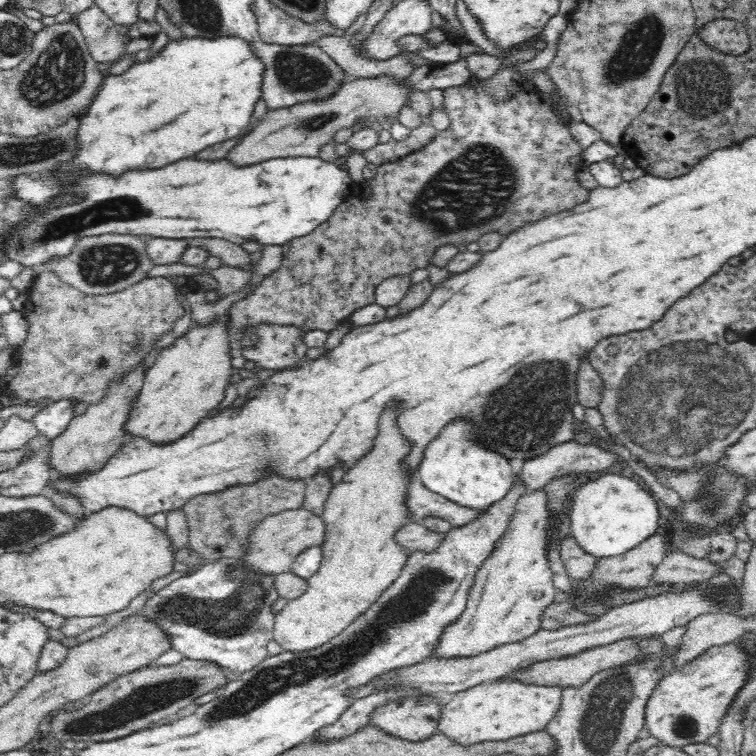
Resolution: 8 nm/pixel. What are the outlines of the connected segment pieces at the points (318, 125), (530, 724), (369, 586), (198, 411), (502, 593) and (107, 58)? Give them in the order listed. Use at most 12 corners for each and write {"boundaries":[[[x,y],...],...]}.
{"boundaries":[[[408,78],[349,79],[329,98],[270,109],[232,164],[320,158],[343,128],[411,107]],[[510,677],[454,693],[437,732],[470,746],[544,731],[560,687]],[[398,404],[326,500],[322,564],[275,616],[285,651],[340,635],[406,568],[413,449]],[[225,320],[158,352],[124,422],[170,444],[224,400]],[[524,494],[433,654],[476,656],[542,629],[549,550],[572,538]],[[93,4],[74,22],[92,59],[114,64],[127,36]]]}

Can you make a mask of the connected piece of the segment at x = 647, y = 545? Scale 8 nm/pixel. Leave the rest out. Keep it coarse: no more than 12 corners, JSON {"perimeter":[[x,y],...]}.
{"perimeter":[[660,534],[618,556],[598,560],[590,580],[573,584],[573,605],[603,615],[594,594],[608,584],[644,588],[665,560]]}

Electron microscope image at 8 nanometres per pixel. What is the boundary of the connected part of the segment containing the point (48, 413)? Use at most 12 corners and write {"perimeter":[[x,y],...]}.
{"perimeter":[[59,400],[30,421],[52,442],[70,424],[75,402]]}

